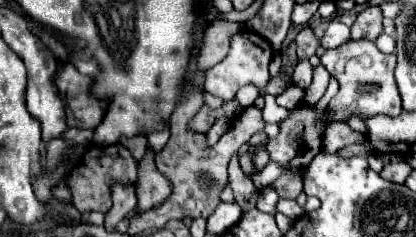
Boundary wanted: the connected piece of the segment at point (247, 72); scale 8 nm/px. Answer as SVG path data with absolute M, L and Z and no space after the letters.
M255 32L235 34L233 40L231 40L231 50L229 50L227 58L207 72L205 90L215 94L215 96L219 96L219 98L223 98L223 100L233 100L237 90L241 86L245 86L245 84L253 84L261 92L265 92L265 86L271 80L271 76L269 76L269 62L271 62L271 58L273 58L273 48L271 48L271 44L265 38L257 36Z

